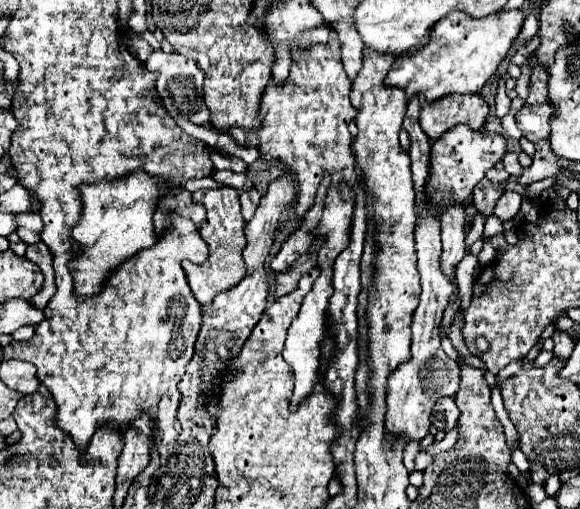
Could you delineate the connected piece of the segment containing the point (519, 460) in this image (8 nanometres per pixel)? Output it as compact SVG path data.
M518 444L512 448L512 452L510 452L510 456L512 456L512 464L520 470L520 472L526 472L528 468L530 468L530 464L528 464L528 460L526 460L526 456L522 454L522 450L518 448Z

